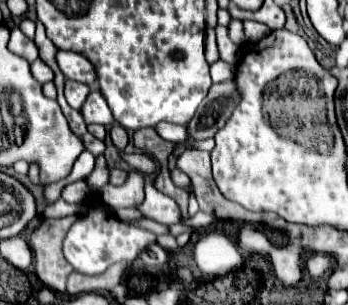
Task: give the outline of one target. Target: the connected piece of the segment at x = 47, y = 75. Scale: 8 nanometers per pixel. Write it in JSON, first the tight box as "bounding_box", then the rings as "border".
{"bounding_box":[31,61,53,83],"border":[[[33,61],[31,63],[31,75],[39,81],[39,83],[47,83],[47,81],[53,81],[53,71],[49,67],[45,67],[43,61]]]}

